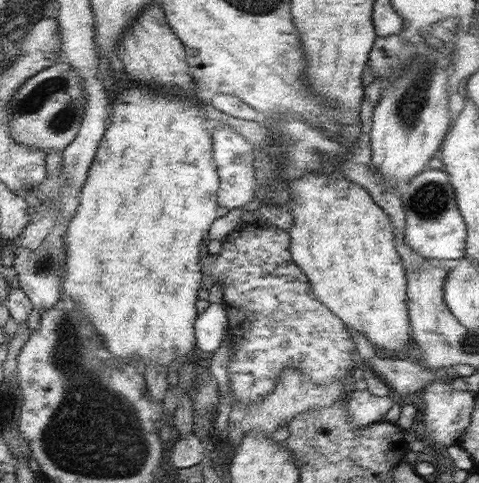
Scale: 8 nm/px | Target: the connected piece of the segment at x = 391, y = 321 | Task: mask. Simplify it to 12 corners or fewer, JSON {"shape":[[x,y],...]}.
{"shape":[[342,174],[292,182],[294,262],[372,344],[410,340],[389,214]]}

